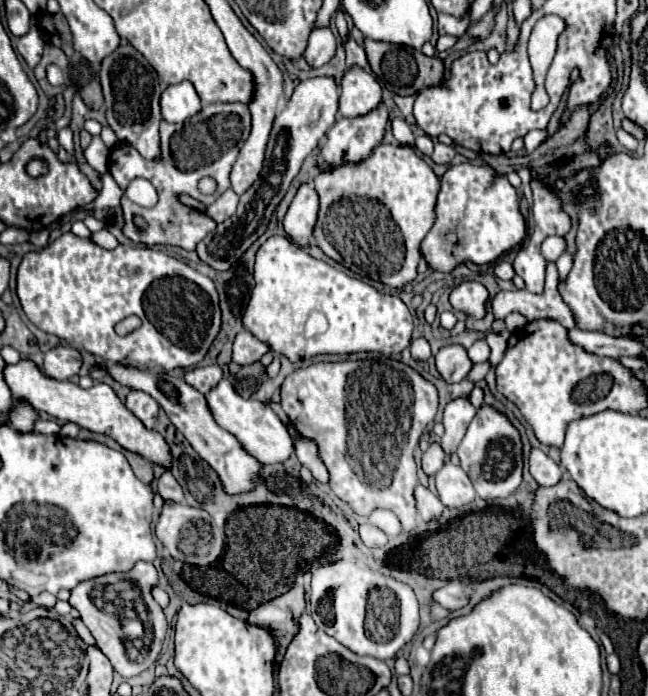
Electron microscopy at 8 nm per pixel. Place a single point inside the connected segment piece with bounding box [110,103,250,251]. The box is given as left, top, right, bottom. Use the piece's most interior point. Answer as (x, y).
(206, 145)

